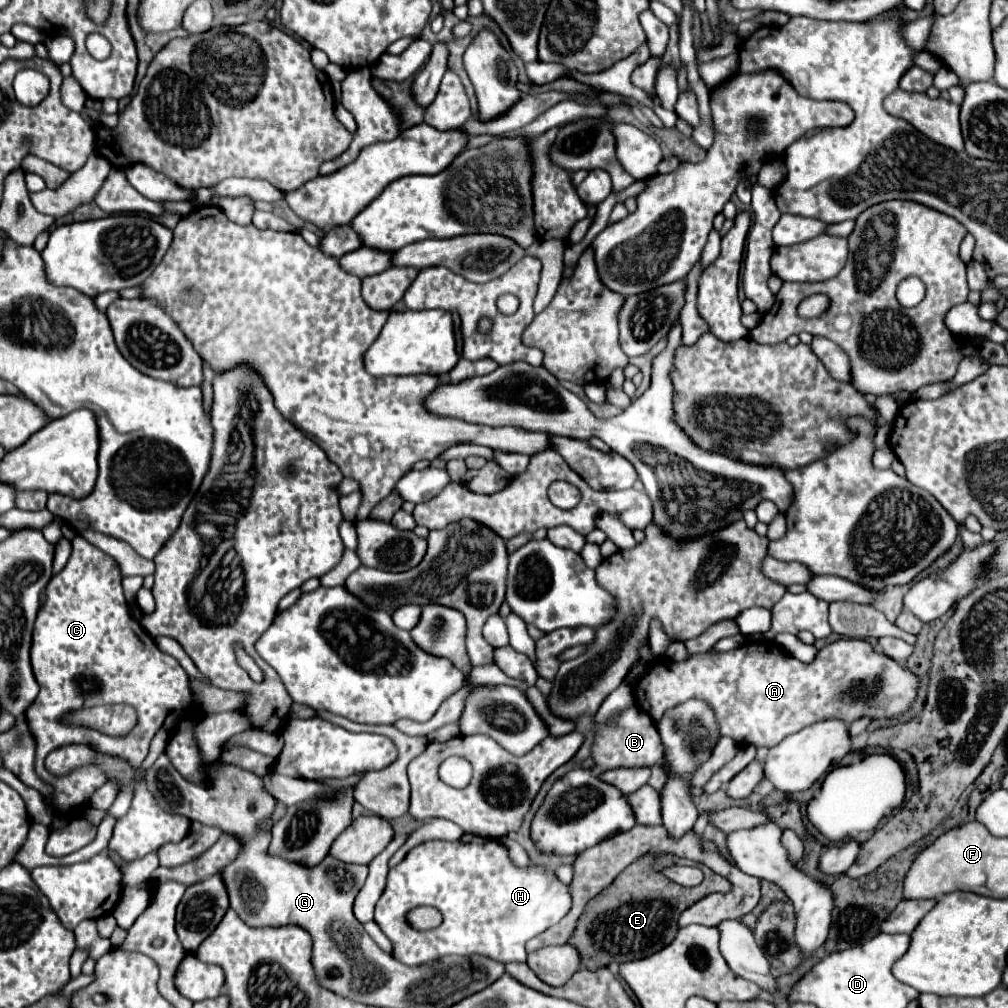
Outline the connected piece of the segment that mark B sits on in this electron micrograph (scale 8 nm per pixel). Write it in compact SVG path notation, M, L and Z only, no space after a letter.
M629 707L617 717L617 723L611 725L597 725L597 739L593 745L593 757L597 767L601 769L615 769L615 767L653 767L663 763L663 747L657 735L653 719L645 715L641 707Z

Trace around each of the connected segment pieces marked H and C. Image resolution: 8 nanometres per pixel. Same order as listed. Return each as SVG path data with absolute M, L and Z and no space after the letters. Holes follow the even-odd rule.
M463 833L457 841L425 841L425 843L417 845L417 847L413 847L413 849L405 855L405 859L403 859L399 865L395 865L393 869L389 869L387 887L385 887L381 899L377 901L377 907L375 907L375 921L379 923L381 929L385 929L385 935L389 935L389 939L393 941L393 957L399 959L399 961L405 963L405 965L429 963L429 961L439 959L439 957L443 957L443 955L473 955L473 953L481 953L481 955L485 955L485 957L491 957L491 959L501 961L501 963L509 963L509 961L525 961L525 959L527 959L525 943L527 943L529 939L533 939L535 935L543 933L545 929L553 927L555 923L559 923L559 921L569 913L569 909L571 909L571 891L569 891L569 885L561 883L561 881L555 877L555 873L553 873L551 869L547 869L547 867L543 867L543 865L537 865L537 863L533 863L533 861L531 861L527 867L523 867L523 869L521 869L521 867L515 867L515 865L511 863L511 859L509 859L507 847L505 847L501 841L489 839L489 837L471 835L471 833ZM419 905L431 905L431 907L439 909L441 915L443 915L443 923L441 923L437 929L433 929L433 931L415 931L415 929L411 929L411 927L405 923L405 915L407 915L413 907L419 907Z
M79 535L71 543L73 551L65 569L47 585L47 601L37 615L31 643L31 667L41 691L27 709L27 721L37 739L35 771L55 789L53 795L45 799L53 813L87 805L95 789L109 779L95 765L83 765L63 777L51 775L43 761L53 749L69 743L87 745L97 751L97 755L119 757L131 767L139 767L167 713L185 711L193 703L183 667L171 655L159 651L153 637L131 617L115 559ZM113 703L129 703L137 709L137 727L125 737L107 737L93 729L65 727L61 723L61 717L69 711Z

